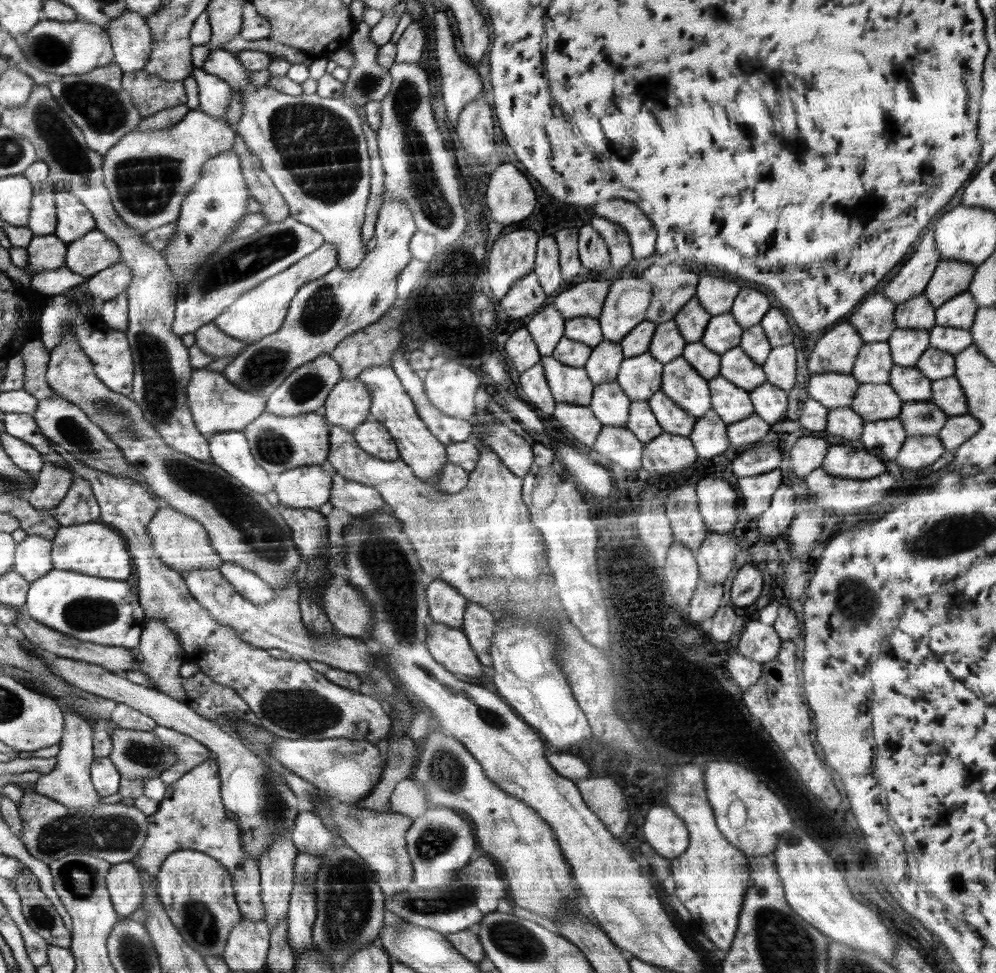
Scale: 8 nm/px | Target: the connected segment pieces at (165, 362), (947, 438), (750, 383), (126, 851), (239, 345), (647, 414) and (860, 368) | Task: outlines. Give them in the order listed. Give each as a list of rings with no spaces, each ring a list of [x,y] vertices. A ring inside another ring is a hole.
[[[34,85],[29,99],[22,106],[3,109],[1,126],[30,140],[38,152],[38,160],[50,167],[48,181],[53,188],[60,192],[73,192],[95,217],[95,228],[118,243],[122,262],[134,272],[126,291],[129,323],[125,334],[128,343],[132,342],[131,350],[136,350],[136,390],[131,392],[130,398],[142,408],[144,418],[156,426],[169,445],[190,458],[212,463],[208,438],[195,425],[188,403],[187,386],[194,372],[190,350],[184,346],[182,338],[172,334],[178,298],[176,279],[167,262],[164,262],[162,252],[145,243],[143,236],[146,232],[131,227],[117,213],[103,177],[103,156],[90,149],[83,131],[44,85]]]
[[[972,414],[949,417],[937,434],[945,450],[954,451],[980,428],[979,420]]]
[[[740,346],[721,355],[719,375],[747,391],[751,391],[767,381],[762,365],[744,354],[744,350]]]
[[[35,771],[24,772],[16,782],[23,790],[23,801],[18,807],[18,814],[22,820],[21,838],[27,850],[40,863],[49,866],[52,861],[67,854],[91,852],[113,865],[131,861],[143,848],[144,841],[147,840],[148,817],[132,802],[104,803],[90,810],[78,810],[36,793],[34,784],[41,776]]]
[[[214,322],[198,328],[192,335],[195,337],[195,345],[198,349],[216,359],[240,354],[248,346],[248,343],[224,334]]]
[[[631,401],[626,428],[630,429],[640,442],[649,443],[663,433],[647,401]]]
[[[887,341],[864,343],[850,374],[859,384],[884,384],[894,365]]]

